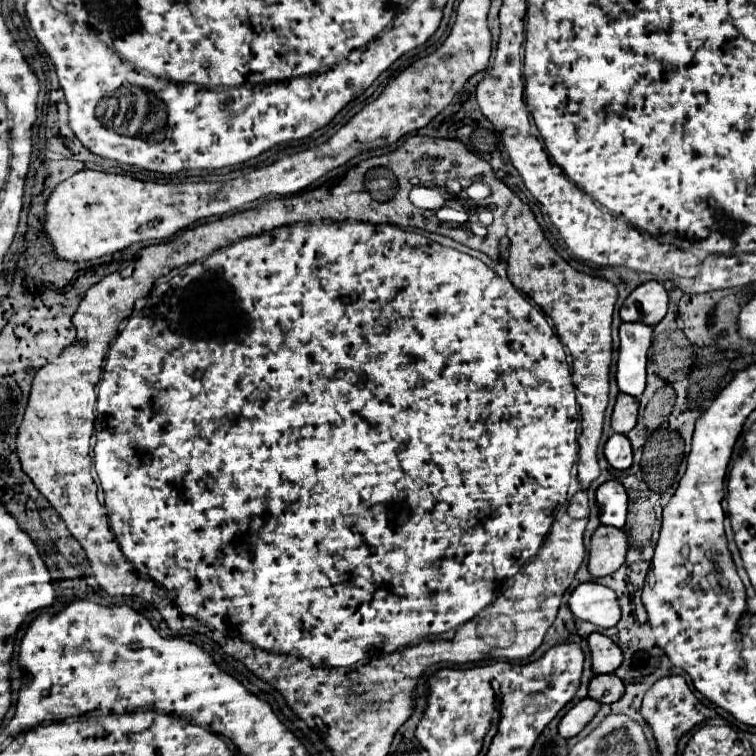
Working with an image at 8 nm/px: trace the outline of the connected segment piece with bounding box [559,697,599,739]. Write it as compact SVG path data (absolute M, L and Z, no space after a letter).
M585 697L581 699L579 703L575 703L561 719L559 723L559 735L569 739L569 737L575 737L591 719L593 715L599 711L599 703L593 701L591 697Z

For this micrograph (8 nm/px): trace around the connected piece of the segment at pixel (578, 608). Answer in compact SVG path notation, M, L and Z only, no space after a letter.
M595 581L581 583L571 593L569 609L577 619L589 621L601 629L613 627L621 619L621 609L615 593Z

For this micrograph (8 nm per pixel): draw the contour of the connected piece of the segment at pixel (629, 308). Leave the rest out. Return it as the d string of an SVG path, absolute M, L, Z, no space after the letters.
M647 281L639 285L623 303L619 315L621 321L635 323L643 321L647 325L657 325L667 313L667 291L659 281Z

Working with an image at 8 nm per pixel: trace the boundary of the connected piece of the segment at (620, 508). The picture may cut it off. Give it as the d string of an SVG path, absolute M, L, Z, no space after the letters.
M607 481L597 489L597 505L603 525L623 529L627 515L627 493L619 481Z

